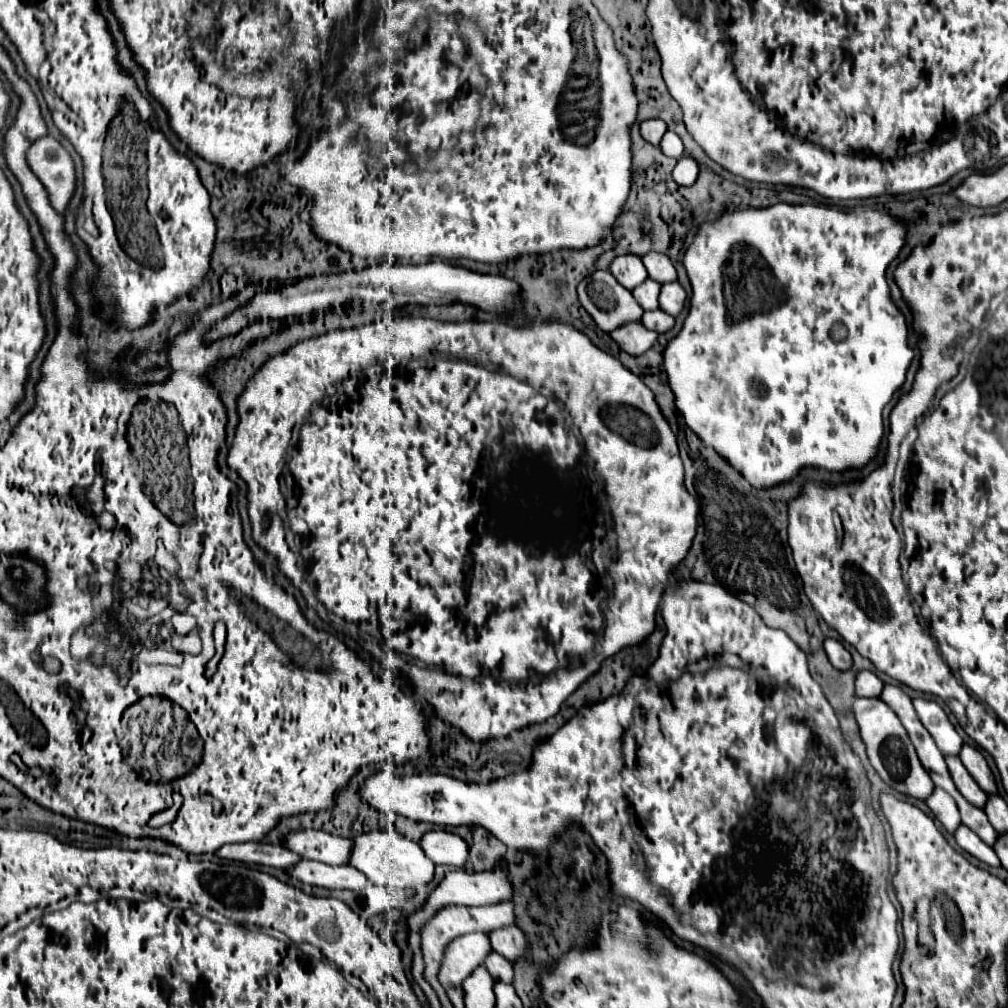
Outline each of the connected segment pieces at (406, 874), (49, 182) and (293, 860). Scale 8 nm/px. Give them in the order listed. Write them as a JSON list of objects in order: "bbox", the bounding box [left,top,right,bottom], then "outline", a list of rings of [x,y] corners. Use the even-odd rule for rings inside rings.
[{"bbox":[350,830,436,888],"outline":[[[384,830],[384,832],[366,832],[356,840],[356,848],[350,858],[350,866],[358,868],[364,872],[370,880],[386,880],[392,886],[398,888],[418,888],[426,886],[428,882],[434,880],[434,870],[436,864],[428,858],[428,854],[422,850],[422,846],[394,830]],[[392,854],[392,856],[384,856]]]},{"bbox":[28,136,76,212],"outline":[[[44,136],[28,150],[28,164],[40,176],[58,212],[66,212],[76,192],[76,166],[68,150],[52,136]]]},{"bbox":[216,842,304,868],"outline":[[[244,842],[244,844],[230,844],[216,852],[222,858],[250,862],[250,864],[264,864],[274,868],[292,868],[292,864],[300,864],[304,858],[284,848],[282,844],[264,844],[264,842]]]}]

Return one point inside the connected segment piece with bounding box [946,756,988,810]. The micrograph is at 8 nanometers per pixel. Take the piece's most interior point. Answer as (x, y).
(964, 782)

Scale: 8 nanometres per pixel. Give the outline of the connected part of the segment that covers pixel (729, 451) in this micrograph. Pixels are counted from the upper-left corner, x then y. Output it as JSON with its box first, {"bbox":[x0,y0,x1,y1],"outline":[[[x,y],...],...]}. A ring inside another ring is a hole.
{"bbox":[664,202,914,488],"outline":[[[780,202],[768,208],[748,208],[742,212],[726,214],[718,222],[700,226],[694,244],[686,250],[684,256],[684,266],[692,282],[690,312],[688,318],[684,320],[682,332],[666,346],[664,370],[668,372],[668,382],[676,396],[676,408],[682,412],[686,424],[704,440],[704,444],[716,448],[736,470],[740,470],[740,474],[752,486],[768,488],[782,484],[786,480],[792,480],[802,466],[818,466],[830,472],[842,472],[850,466],[862,468],[876,456],[878,444],[884,436],[882,410],[890,402],[892,394],[902,386],[906,368],[914,358],[914,352],[908,348],[906,342],[904,314],[892,304],[890,290],[886,284],[886,268],[898,256],[904,242],[906,242],[906,224],[902,224],[900,220],[888,214],[874,212],[874,209],[864,207],[844,212],[829,205]],[[756,288],[760,288],[760,296],[762,292],[766,296],[760,308],[756,304]]]}

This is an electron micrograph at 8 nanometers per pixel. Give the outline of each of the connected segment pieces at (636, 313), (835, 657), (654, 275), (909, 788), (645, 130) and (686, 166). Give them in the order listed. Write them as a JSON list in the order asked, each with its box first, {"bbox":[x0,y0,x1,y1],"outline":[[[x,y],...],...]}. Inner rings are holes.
[{"bbox":[578,270,644,332],"outline":[[[598,270],[578,284],[578,298],[600,330],[612,332],[628,322],[640,322],[644,308],[608,270]]]},{"bbox":[824,638,852,670],"outline":[[[826,638],[824,640],[824,650],[828,654],[828,660],[832,662],[834,668],[838,670],[850,670],[852,668],[852,654],[836,640],[832,638]]]},{"bbox":[642,252,678,284],"outline":[[[648,252],[646,256],[642,256],[644,260],[644,266],[648,268],[648,276],[660,284],[666,284],[666,282],[674,282],[678,276],[676,276],[676,268],[672,266],[670,258],[666,254],[660,254],[660,252]]]},{"bbox":[854,698,936,800],"outline":[[[858,698],[854,704],[854,716],[860,726],[860,736],[866,742],[868,758],[876,768],[876,772],[880,774],[880,778],[902,794],[926,800],[936,786],[928,776],[926,768],[920,764],[916,748],[912,746],[908,732],[900,724],[900,718],[896,716],[896,712],[888,704],[884,704],[880,698]]]},{"bbox":[640,118,668,146],"outline":[[[660,118],[644,120],[644,122],[640,124],[640,132],[642,132],[644,140],[648,140],[650,144],[656,144],[656,146],[660,144],[660,140],[662,140],[662,136],[664,136],[666,130],[668,130],[668,126],[666,126],[666,122],[660,120]]]},{"bbox":[672,156,700,186],"outline":[[[682,156],[682,158],[678,160],[672,176],[674,176],[674,180],[676,180],[680,186],[692,186],[692,184],[696,182],[696,178],[698,178],[698,172],[700,172],[698,162],[696,162],[692,156]]]}]

